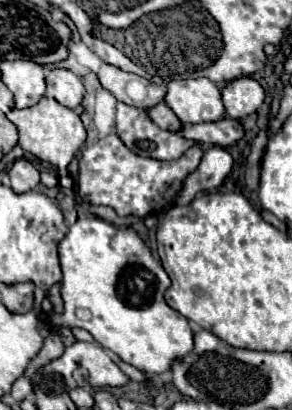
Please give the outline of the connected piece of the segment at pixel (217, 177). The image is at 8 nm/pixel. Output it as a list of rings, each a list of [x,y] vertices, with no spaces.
[[[210,147],[204,151],[204,157],[196,171],[186,177],[186,183],[178,195],[176,203],[190,203],[198,191],[218,187],[232,169],[232,157],[224,147]]]

